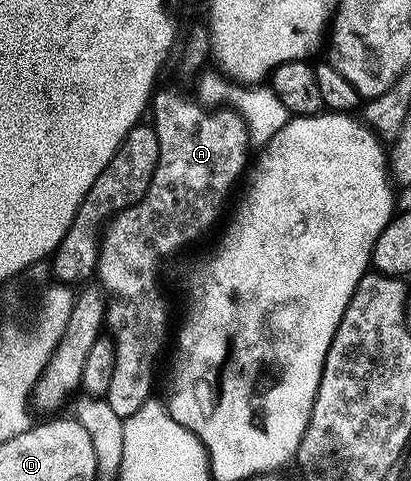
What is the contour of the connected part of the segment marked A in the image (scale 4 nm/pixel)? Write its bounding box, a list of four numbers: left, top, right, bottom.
[97,88,249,418]

